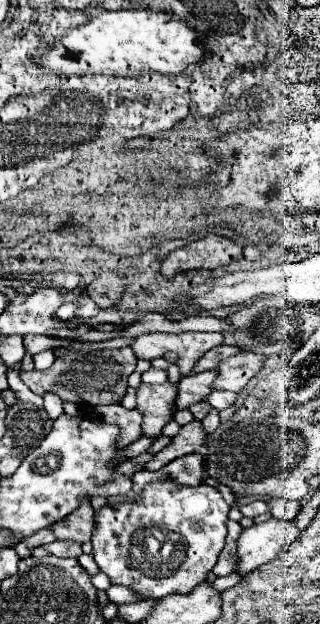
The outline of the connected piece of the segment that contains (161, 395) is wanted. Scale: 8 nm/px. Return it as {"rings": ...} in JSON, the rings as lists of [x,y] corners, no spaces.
{"rings":[[[142,384],[136,392],[136,408],[142,412],[142,436],[158,438],[166,422],[172,420],[176,386],[166,384]]]}

